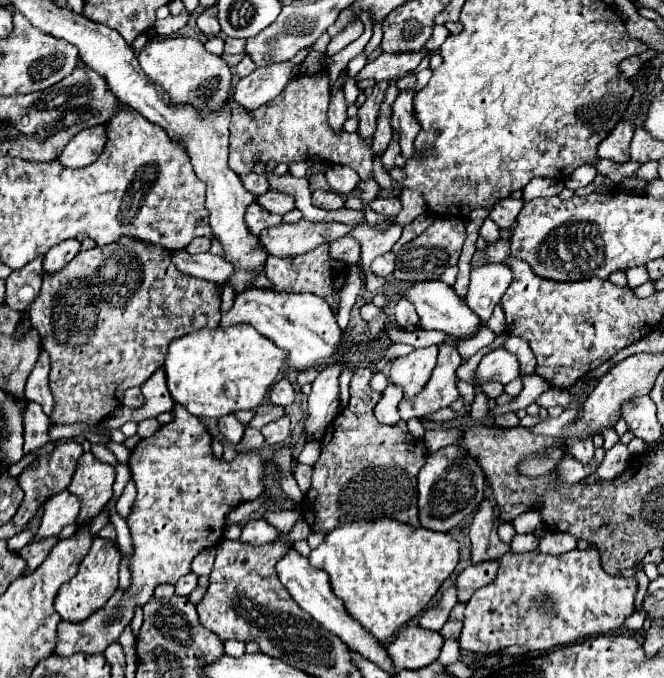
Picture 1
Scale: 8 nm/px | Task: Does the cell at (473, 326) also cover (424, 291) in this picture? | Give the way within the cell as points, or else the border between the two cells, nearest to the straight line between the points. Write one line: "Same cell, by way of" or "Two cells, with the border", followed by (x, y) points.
Same cell, by way of (449, 305)

